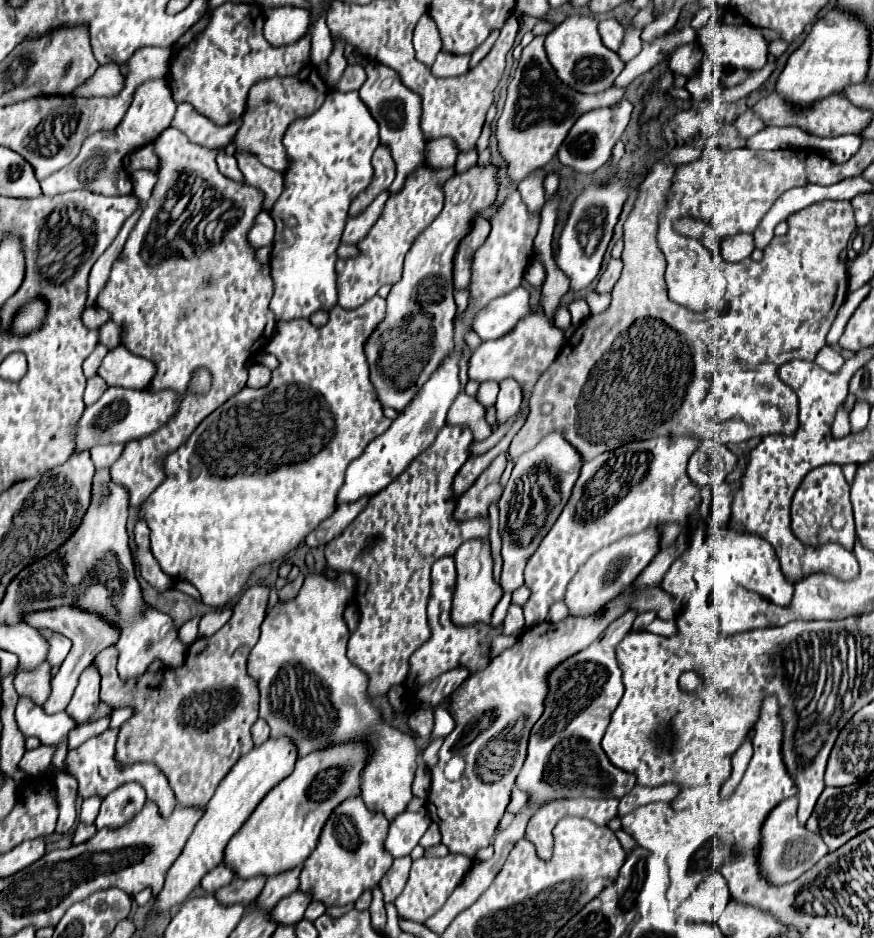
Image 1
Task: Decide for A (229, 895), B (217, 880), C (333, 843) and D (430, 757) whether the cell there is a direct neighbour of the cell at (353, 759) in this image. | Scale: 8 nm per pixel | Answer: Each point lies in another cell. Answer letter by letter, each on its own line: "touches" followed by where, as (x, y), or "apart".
A: touches (250, 878)
B: touches (229, 867)
C: touches (325, 822)
D: apart

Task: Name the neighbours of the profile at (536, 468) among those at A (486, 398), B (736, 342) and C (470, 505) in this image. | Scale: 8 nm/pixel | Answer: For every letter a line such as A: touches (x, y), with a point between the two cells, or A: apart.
A: apart
B: touches (548, 435)
C: touches (501, 496)

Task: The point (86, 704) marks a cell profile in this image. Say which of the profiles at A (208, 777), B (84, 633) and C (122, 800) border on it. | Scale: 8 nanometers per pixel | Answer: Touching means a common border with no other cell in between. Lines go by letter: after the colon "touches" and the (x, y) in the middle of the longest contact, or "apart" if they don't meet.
A: touches (100, 680)
B: touches (76, 685)
C: apart

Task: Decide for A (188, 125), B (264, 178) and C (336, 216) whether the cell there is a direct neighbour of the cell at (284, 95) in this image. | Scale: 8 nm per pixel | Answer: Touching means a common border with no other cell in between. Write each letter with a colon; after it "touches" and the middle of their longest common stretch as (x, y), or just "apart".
A: touches (237, 130)
B: touches (260, 161)
C: touches (291, 122)

